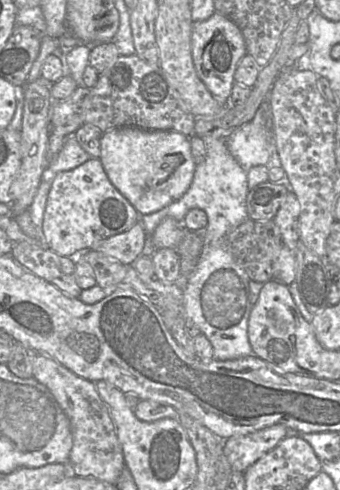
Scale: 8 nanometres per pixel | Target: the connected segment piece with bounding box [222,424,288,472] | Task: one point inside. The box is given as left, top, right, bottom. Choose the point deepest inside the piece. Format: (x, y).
(242, 451)

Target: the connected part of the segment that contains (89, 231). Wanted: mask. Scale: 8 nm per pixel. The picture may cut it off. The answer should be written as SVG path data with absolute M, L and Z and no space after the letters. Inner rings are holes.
M91 157L78 167L59 172L53 178L42 224L44 244L59 255L77 259L80 252L92 250L98 242L130 229L140 220L140 216L110 182L100 159Z

